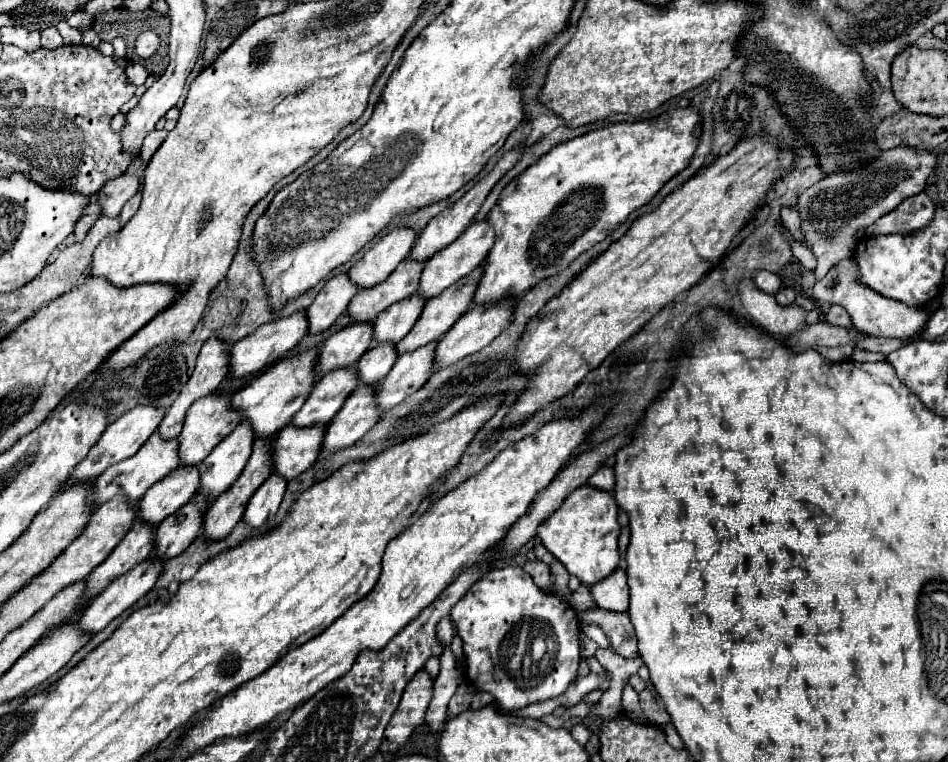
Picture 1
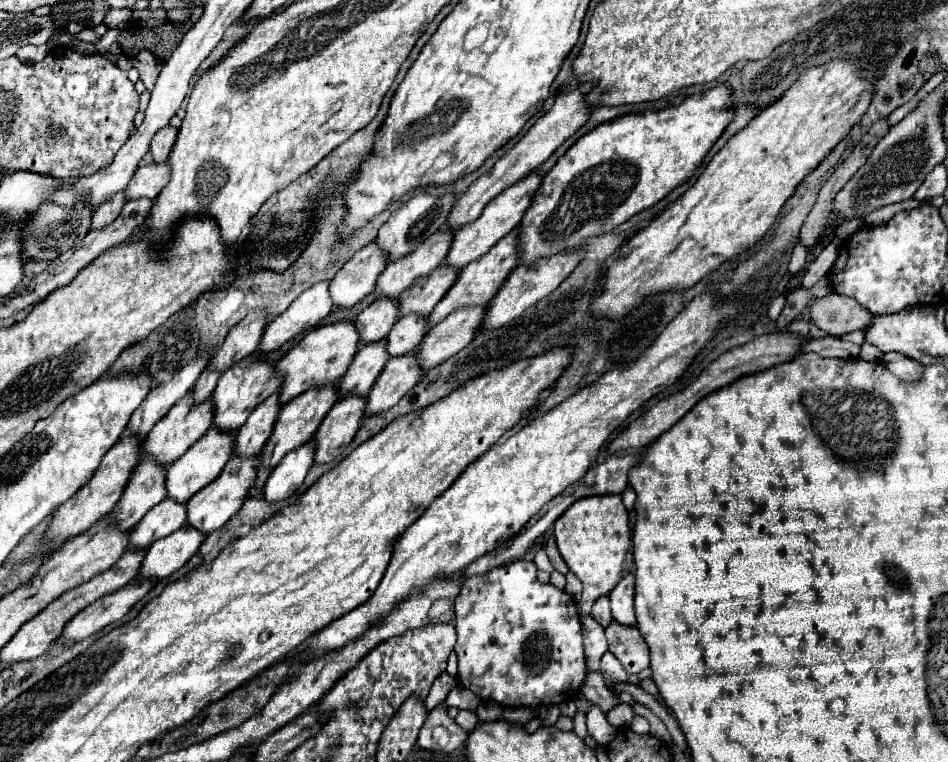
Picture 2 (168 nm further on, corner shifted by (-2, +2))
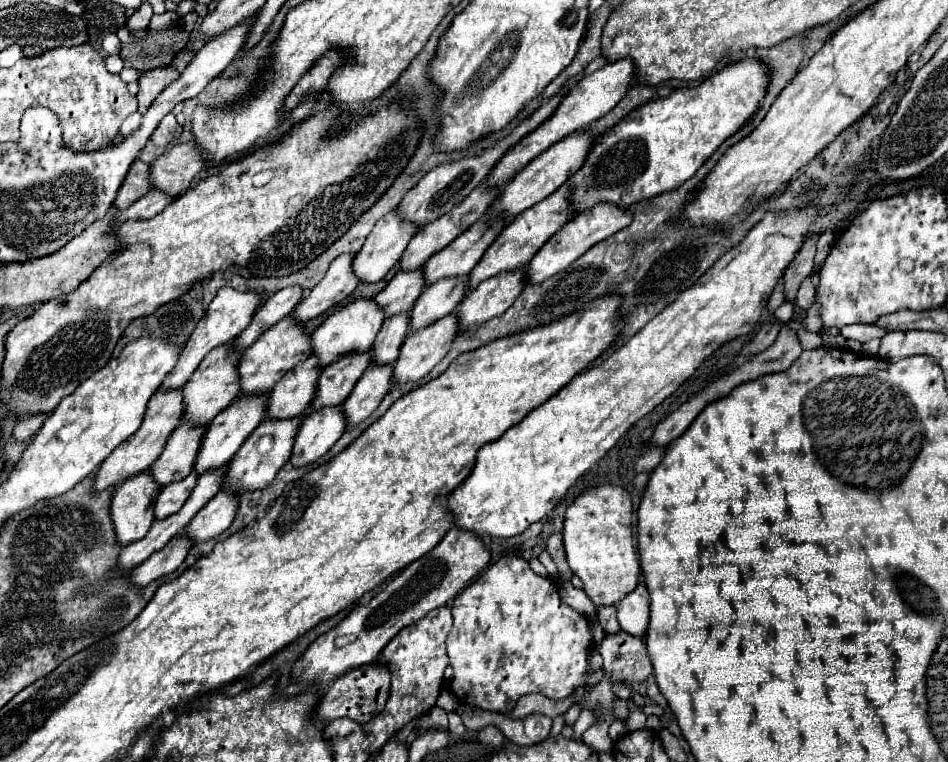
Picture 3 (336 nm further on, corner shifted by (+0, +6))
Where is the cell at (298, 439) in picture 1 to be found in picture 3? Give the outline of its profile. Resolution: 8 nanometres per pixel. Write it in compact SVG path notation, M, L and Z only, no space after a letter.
M378 365L366 369L360 381L356 383L354 391L346 399L346 403L342 403L348 425L358 425L360 421L364 421L380 405L390 387L392 387L392 365Z

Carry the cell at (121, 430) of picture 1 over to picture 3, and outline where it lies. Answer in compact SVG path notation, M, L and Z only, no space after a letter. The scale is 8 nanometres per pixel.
M222 287L218 291L218 295L214 297L214 301L208 305L204 317L200 319L200 323L196 325L194 333L190 335L180 359L178 359L178 365L170 371L170 375L166 377L166 381L162 383L162 389L178 389L182 387L190 377L192 373L198 369L198 365L202 363L202 359L206 357L206 353L210 353L210 349L218 347L218 345L224 345L224 343L230 343L232 339L236 339L252 321L252 315L256 313L256 309L264 303L264 291L258 289L258 291L236 291L232 287Z

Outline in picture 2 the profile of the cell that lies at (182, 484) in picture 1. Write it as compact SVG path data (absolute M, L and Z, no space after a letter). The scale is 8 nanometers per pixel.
M210 429L196 445L192 445L192 449L188 449L188 453L184 453L184 457L180 457L180 461L174 461L166 469L166 497L176 503L186 503L194 493L198 493L204 485L212 483L220 475L220 469L224 469L230 457L232 437L224 437L224 433L216 433L216 429Z

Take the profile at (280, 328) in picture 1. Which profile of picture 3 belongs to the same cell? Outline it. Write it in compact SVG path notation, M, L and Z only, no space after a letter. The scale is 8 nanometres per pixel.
M354 253L336 257L326 277L302 299L302 303L298 303L298 307L292 311L292 317L298 321L308 321L344 301L360 285L360 279L352 271L354 257Z

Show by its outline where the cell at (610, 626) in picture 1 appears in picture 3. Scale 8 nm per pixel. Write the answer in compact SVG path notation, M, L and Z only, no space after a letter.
M628 633L606 635L598 645L604 659L604 673L612 683L646 683L652 677L652 663L646 651L646 643L640 637Z

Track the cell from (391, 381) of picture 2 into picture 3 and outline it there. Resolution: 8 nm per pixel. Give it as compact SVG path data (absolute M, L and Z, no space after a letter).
M454 313L410 333L394 363L394 381L408 383L422 379L438 361L442 361L458 335L460 323Z

